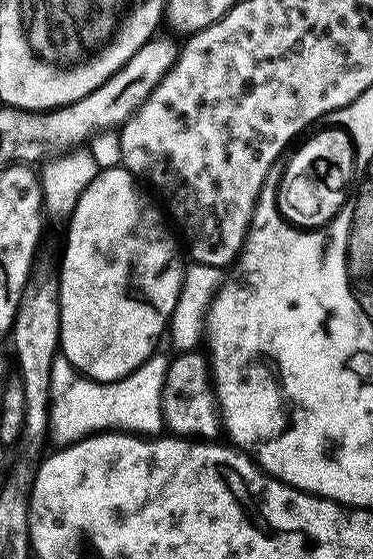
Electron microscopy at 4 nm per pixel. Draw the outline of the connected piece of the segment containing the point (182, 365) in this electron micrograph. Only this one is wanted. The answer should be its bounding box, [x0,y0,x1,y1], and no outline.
[160,351,220,442]

